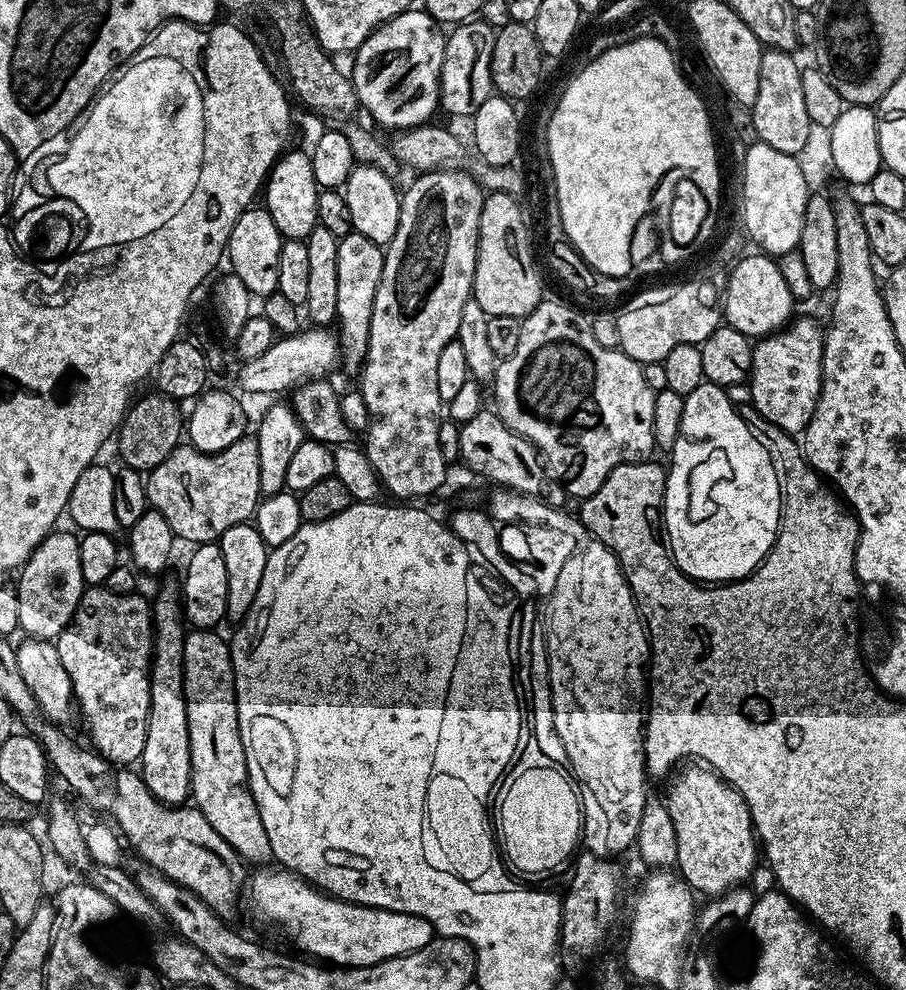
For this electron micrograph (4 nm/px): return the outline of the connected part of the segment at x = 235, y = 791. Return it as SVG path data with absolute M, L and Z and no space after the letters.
M192 630L184 637L184 697L186 698L186 718L190 726L190 766L192 767L192 795L195 808L206 816L206 821L214 826L214 830L229 843L242 861L252 866L264 866L272 860L270 850L270 838L266 838L266 826L262 826L262 818L258 814L258 806L252 797L252 791L248 785L248 771L246 770L246 754L242 750L242 738L238 726L238 710L236 709L236 679L232 673L232 653L226 640L212 630Z

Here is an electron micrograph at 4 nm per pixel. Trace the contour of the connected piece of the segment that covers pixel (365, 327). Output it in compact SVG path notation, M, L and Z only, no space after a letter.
M351 231L339 237L338 246L338 310L335 323L340 324L338 343L342 368L352 374L364 367L366 350L370 342L370 314L374 306L374 294L378 294L378 282L382 282L382 266L385 249L379 244L362 238L362 234Z

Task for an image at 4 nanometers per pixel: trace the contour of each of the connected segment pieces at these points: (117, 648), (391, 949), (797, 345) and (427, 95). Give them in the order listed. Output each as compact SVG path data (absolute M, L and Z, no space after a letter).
M88 586L84 589L84 597L78 602L76 612L72 615L72 621L66 625L64 631L54 641L58 650L58 658L62 658L62 666L66 674L70 674L72 694L78 705L78 712L84 715L84 724L88 727L88 736L92 739L91 747L103 756L112 766L132 766L139 761L142 750L146 746L146 722L150 714L150 678L148 671L152 665L152 605L140 594L127 596L126 594L114 594L107 586Z
M264 866L253 871L251 886L253 910L266 923L277 924L301 948L301 953L320 962L367 968L369 964L422 950L434 939L434 929L430 922L426 922L426 918L338 900L321 892L295 872L276 866Z
M793 319L780 331L757 339L752 346L752 373L746 381L752 407L783 432L803 433L818 406L824 381L823 357L824 332L812 320Z
M409 10L407 12L400 12L393 20L388 20L385 24L375 28L367 38L362 42L362 46L356 49L352 68L350 67L350 79L354 90L360 99L360 108L363 111L368 111L378 123L384 128L392 128L391 130L403 130L405 128L416 128L419 124L427 124L433 119L432 116L438 112L438 105L440 103L440 71L442 70L442 58L444 57L444 42L446 39L445 33L442 31L441 25L438 21L429 16L423 10Z

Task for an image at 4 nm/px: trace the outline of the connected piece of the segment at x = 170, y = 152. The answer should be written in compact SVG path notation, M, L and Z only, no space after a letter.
M159 56L129 63L99 93L95 112L84 131L72 144L67 159L49 168L48 179L54 180L56 172L56 184L58 180L64 182L64 188L60 188L64 195L70 196L70 188L76 188L80 196L78 208L87 213L86 220L90 222L90 232L82 248L85 252L93 252L146 238L146 234L154 234L154 230L166 226L169 216L178 214L182 206L190 202L190 194L194 194L194 186L198 186L203 161L204 107L198 82L194 82L182 62Z

